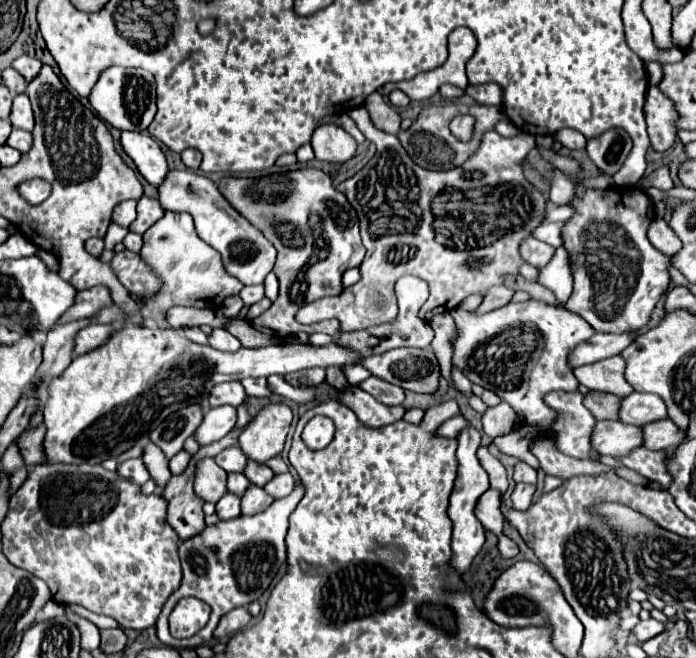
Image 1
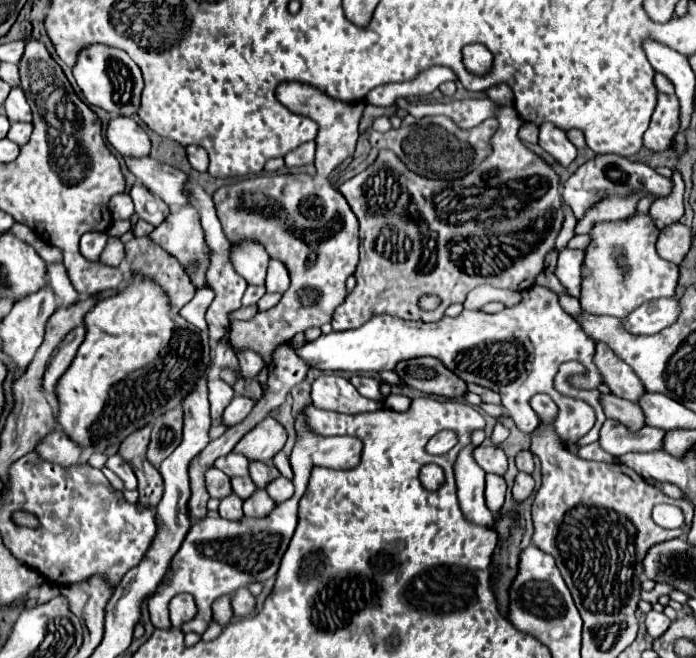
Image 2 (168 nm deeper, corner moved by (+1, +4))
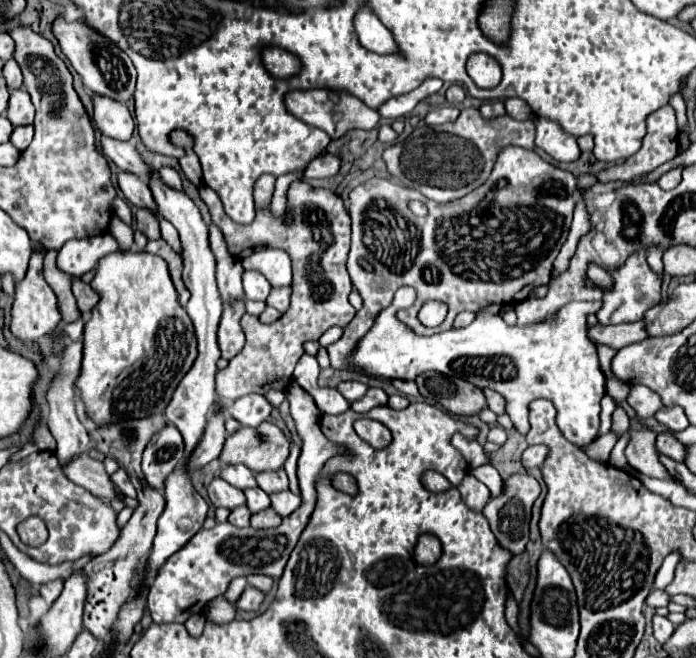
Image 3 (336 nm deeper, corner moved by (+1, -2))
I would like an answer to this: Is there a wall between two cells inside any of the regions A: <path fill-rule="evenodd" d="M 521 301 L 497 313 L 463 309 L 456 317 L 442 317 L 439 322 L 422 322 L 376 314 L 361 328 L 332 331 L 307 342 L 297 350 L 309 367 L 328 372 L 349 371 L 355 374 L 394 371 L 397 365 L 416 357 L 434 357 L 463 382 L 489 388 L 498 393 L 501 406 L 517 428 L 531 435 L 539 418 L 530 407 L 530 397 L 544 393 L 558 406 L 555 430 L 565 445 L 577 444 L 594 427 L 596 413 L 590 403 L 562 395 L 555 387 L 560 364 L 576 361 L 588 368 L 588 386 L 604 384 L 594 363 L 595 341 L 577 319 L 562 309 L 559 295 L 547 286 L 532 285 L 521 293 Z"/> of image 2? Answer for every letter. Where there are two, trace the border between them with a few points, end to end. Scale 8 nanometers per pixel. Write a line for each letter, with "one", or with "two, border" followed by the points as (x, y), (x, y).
A: one

